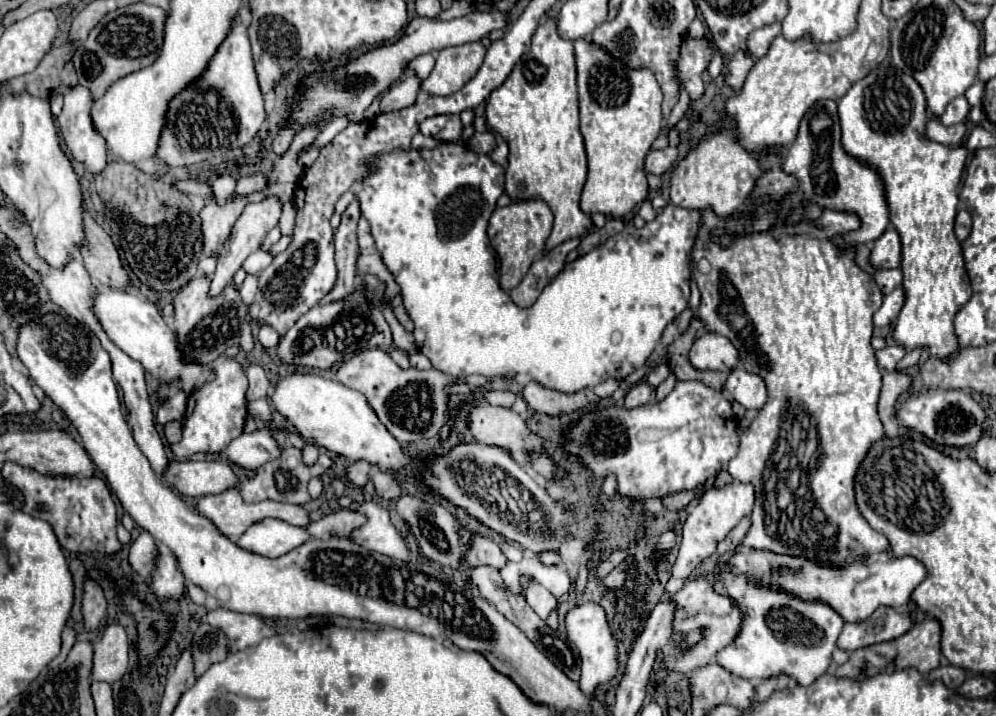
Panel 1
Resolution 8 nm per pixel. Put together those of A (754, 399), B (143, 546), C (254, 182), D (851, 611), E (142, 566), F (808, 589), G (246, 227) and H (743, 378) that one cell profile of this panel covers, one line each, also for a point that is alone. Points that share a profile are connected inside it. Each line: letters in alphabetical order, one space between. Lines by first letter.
A H
B E
C
D F
G

